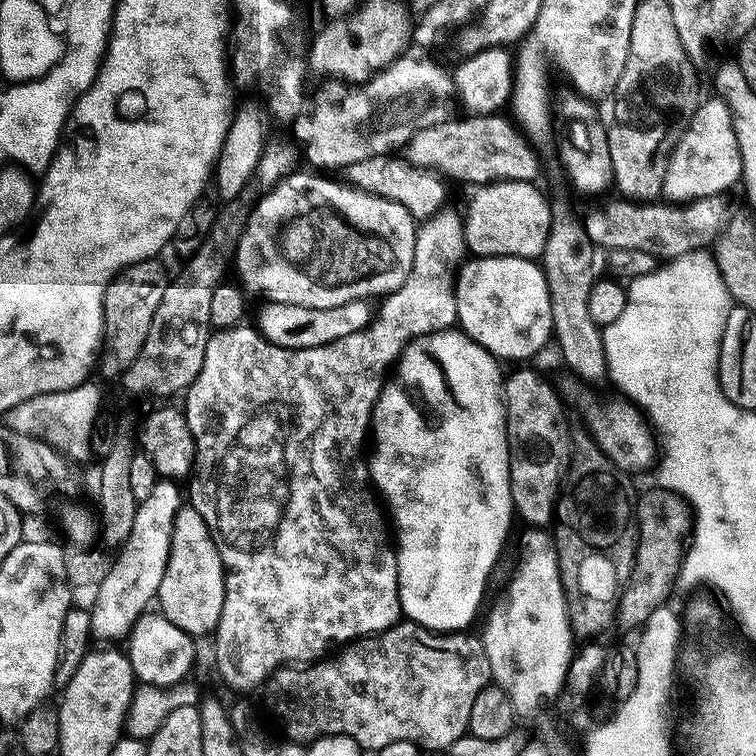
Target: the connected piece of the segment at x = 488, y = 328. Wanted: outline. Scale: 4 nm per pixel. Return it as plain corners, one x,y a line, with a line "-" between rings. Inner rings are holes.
482,256
479,258
468,258
459,265
458,271
455,273
455,294
457,300
457,318
459,327
472,340
477,340
491,356
495,356
497,361
504,360
520,360
516,362
528,362
535,352
540,352
547,346
548,340
553,339
552,331
552,303
550,302
550,290
548,289
548,276
545,269
539,268
537,261
532,258
521,258
519,256

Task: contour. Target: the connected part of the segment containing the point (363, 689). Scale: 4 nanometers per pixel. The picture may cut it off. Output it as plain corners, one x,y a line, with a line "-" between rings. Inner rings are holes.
397,622
392,628
385,628
379,634
373,635
376,636
373,640
364,640
361,644
346,649
341,656
336,656
333,660
321,659
316,672
316,676
320,676
320,680
316,680
316,684
320,684
320,692
324,692
324,696
320,696
320,708
328,708
328,720
324,720
324,724
328,724
328,736
349,736
354,738
354,742
358,742
361,749
364,750
368,750
368,748
379,750
392,742
408,740
424,750
433,748
434,751
442,751
442,753
448,750
452,743
466,735
470,722
470,709
474,707
474,698
478,698
480,691
489,687
492,680
492,667
485,641
483,639
480,641
476,636
464,635
468,634
441,634
431,632
430,629
423,628
421,624

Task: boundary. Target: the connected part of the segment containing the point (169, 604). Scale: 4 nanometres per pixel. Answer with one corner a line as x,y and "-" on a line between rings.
190,506
181,507
174,522
170,558
162,574
159,611
193,638
201,638
207,632
208,635
215,633
222,618
225,579
226,569
220,557
220,547
214,542
202,514

